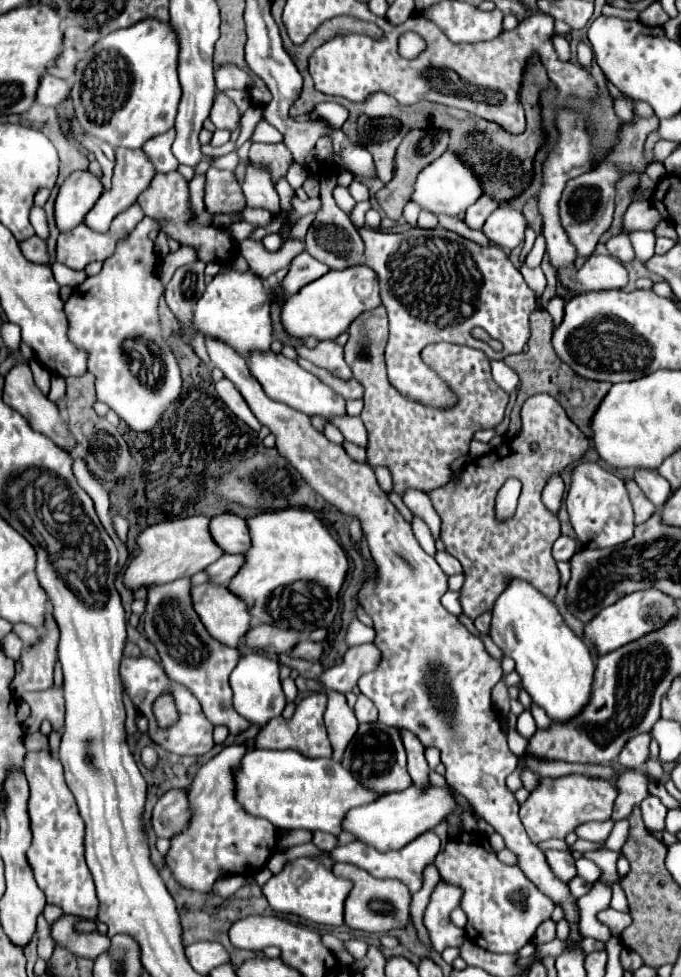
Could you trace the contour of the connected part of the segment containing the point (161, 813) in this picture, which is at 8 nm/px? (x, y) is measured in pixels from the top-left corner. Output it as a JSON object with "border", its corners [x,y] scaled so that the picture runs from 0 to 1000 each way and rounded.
{"border":[[[254,807],[245,813],[239,813],[228,823],[222,833],[222,843],[231,856],[251,858],[266,850],[275,837],[278,837],[275,811],[269,807]]]}

